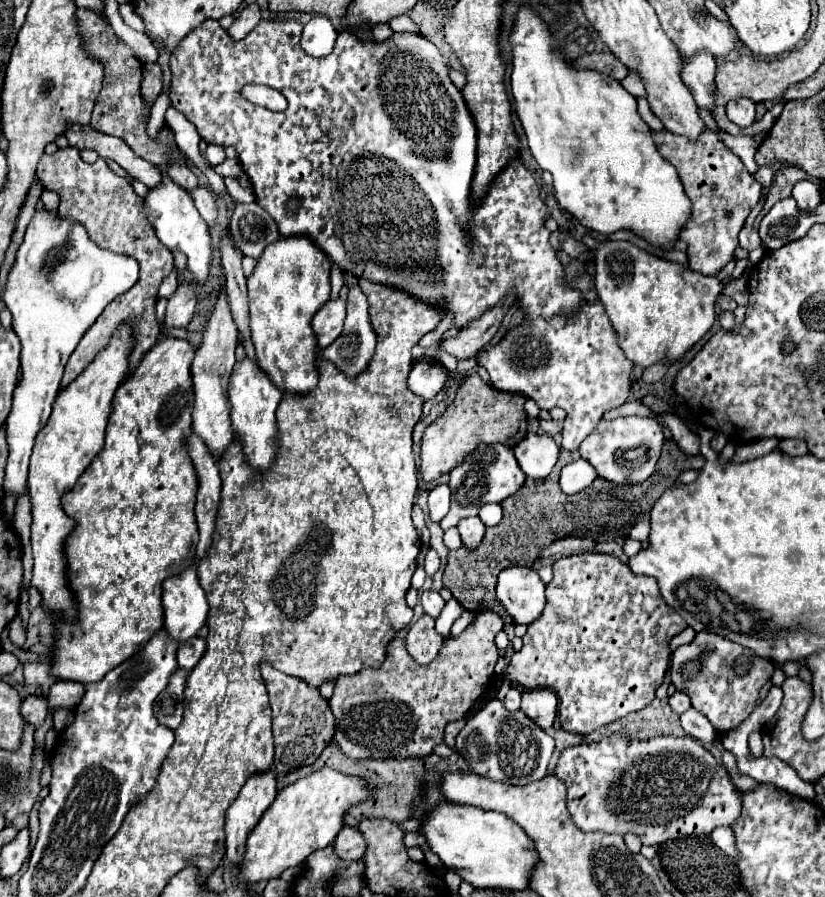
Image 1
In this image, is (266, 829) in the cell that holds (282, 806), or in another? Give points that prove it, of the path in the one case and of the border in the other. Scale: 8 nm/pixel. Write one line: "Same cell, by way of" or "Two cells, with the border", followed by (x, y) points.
Same cell, by way of (269, 815)

